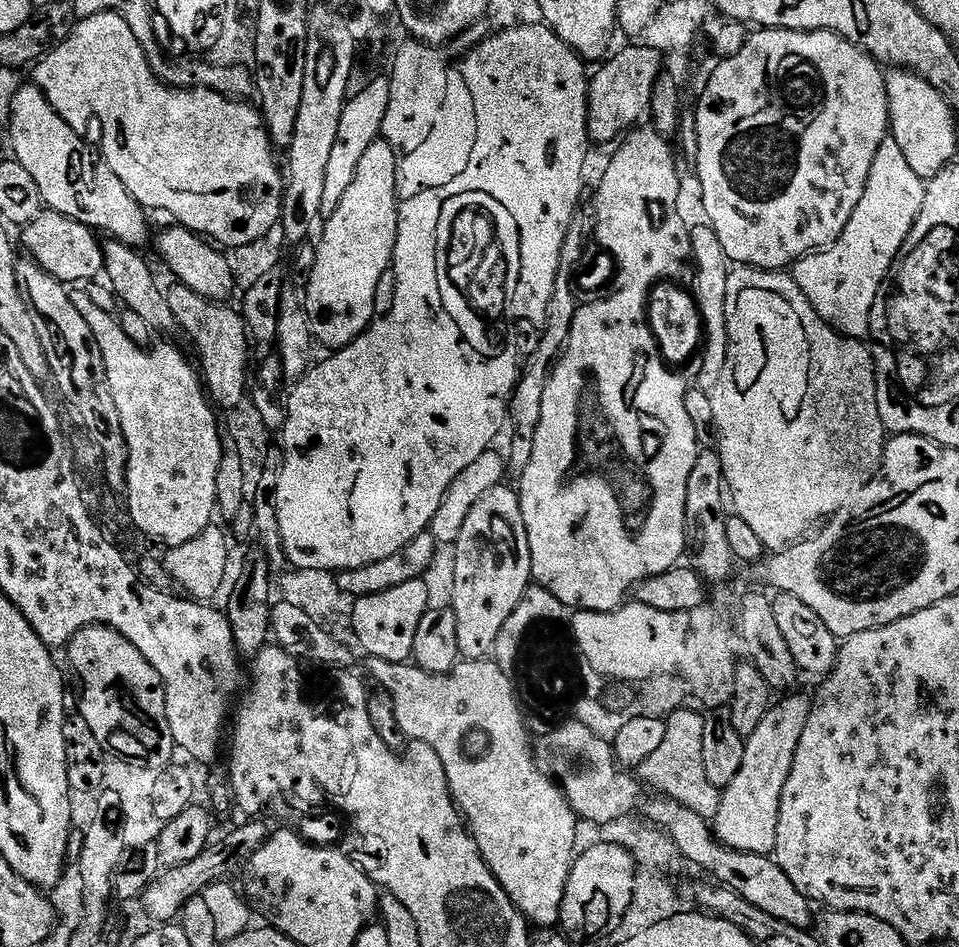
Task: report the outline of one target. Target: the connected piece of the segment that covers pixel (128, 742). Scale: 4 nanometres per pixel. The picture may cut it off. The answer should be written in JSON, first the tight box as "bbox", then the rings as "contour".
{"bbox":[66,624,178,770],"contour":[[[95,624],[78,630],[66,646],[68,660],[80,679],[80,708],[78,715],[86,718],[94,738],[114,755],[131,762],[147,762],[161,770],[173,763],[178,749],[174,734],[170,734],[170,718],[166,718],[168,695],[164,680],[142,658],[142,650],[134,646],[118,630]]]}

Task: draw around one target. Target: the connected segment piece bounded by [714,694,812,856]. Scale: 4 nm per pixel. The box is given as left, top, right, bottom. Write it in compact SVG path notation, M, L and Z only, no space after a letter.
M784 694L769 708L766 718L744 741L742 767L734 774L734 782L726 786L720 793L720 805L714 821L714 835L726 848L736 852L749 852L766 856L776 851L778 838L778 810L782 802L782 790L786 786L786 778L790 778L790 770L794 762L794 754L798 750L798 742L802 742L802 730L806 730L806 722L812 713L812 700L804 696Z

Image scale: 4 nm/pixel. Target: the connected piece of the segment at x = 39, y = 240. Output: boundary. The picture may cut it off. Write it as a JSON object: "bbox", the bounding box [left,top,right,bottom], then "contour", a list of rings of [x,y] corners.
{"bbox":[22,210,104,286],"contour":[[[44,210],[38,218],[34,218],[34,222],[23,225],[22,232],[24,232],[24,252],[36,260],[42,270],[48,271],[65,286],[80,286],[85,282],[95,281],[104,272],[101,237],[74,218]]]}

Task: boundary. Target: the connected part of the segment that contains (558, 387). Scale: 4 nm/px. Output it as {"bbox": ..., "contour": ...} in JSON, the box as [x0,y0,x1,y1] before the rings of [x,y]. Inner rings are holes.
{"bbox":[518,126,701,612],"contour":[[[645,126],[641,132],[632,130],[623,137],[622,143],[617,147],[614,160],[606,171],[602,184],[595,188],[596,196],[596,229],[603,244],[620,256],[620,267],[624,268],[624,276],[620,276],[619,285],[629,284],[629,289],[619,291],[612,296],[608,303],[591,301],[581,304],[576,309],[574,326],[570,330],[568,347],[564,349],[557,365],[552,369],[552,377],[546,386],[546,394],[542,394],[542,418],[536,427],[534,442],[534,454],[530,454],[530,462],[524,472],[519,473],[518,491],[520,493],[520,505],[522,506],[522,518],[526,526],[526,534],[530,542],[530,558],[532,559],[532,579],[537,585],[545,588],[550,594],[558,598],[568,610],[582,612],[612,612],[629,599],[630,593],[636,585],[644,579],[662,574],[681,563],[680,559],[686,556],[686,486],[690,478],[690,470],[694,470],[694,462],[698,462],[701,454],[700,443],[694,434],[694,422],[690,422],[690,413],[686,410],[686,381],[682,378],[673,378],[660,368],[660,360],[656,360],[656,348],[652,348],[652,339],[656,332],[644,328],[644,303],[649,299],[648,295],[652,287],[660,279],[671,277],[676,272],[675,268],[683,260],[687,261],[692,255],[692,233],[689,225],[684,225],[684,220],[678,213],[672,212],[676,203],[680,200],[680,172],[676,169],[676,156],[667,139],[651,127]],[[624,252],[636,252],[636,268],[628,264],[628,256]]]}

